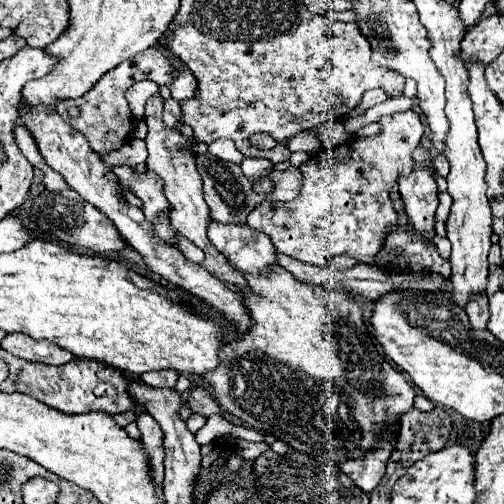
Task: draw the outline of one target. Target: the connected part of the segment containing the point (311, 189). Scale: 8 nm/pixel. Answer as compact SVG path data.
M413 110L399 112L393 116L383 116L379 124L381 124L381 134L371 138L347 140L339 148L323 150L305 164L301 164L299 172L303 174L303 188L299 196L289 202L265 200L257 204L255 210L247 216L247 224L255 230L265 232L273 240L277 252L313 266L325 268L329 266L329 260L337 254L347 254L363 262L375 260L375 254L383 246L383 238L387 236L387 230L395 226L397 220L397 214L391 208L393 204L389 198L389 186L397 182L399 174L409 172L407 168L411 168L413 164L411 152L419 146L419 140L423 136L423 124Z

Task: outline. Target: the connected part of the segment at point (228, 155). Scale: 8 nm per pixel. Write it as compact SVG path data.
M219 138L219 140L211 142L209 144L209 152L215 154L215 156L219 156L221 160L227 160L227 162L241 164L241 160L243 160L243 154L235 148L233 140L227 140L227 138Z

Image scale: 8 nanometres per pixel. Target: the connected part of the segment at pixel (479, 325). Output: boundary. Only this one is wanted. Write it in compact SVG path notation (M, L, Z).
M485 292L481 296L473 296L473 300L469 302L469 308L465 308L465 312L475 330L485 330L487 320L489 320L489 302L487 302Z

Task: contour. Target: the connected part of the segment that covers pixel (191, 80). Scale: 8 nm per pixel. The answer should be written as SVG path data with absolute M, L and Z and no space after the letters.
M167 34L161 36L159 44L165 48L165 52L167 52L169 58L177 60L177 72L179 72L179 76L177 76L177 78L173 80L173 84L171 84L171 96L173 96L175 100L185 100L185 98L195 96L195 92L197 92L197 80L195 80L195 76L189 72L189 68L187 68L173 52L169 52L169 48L167 48Z

